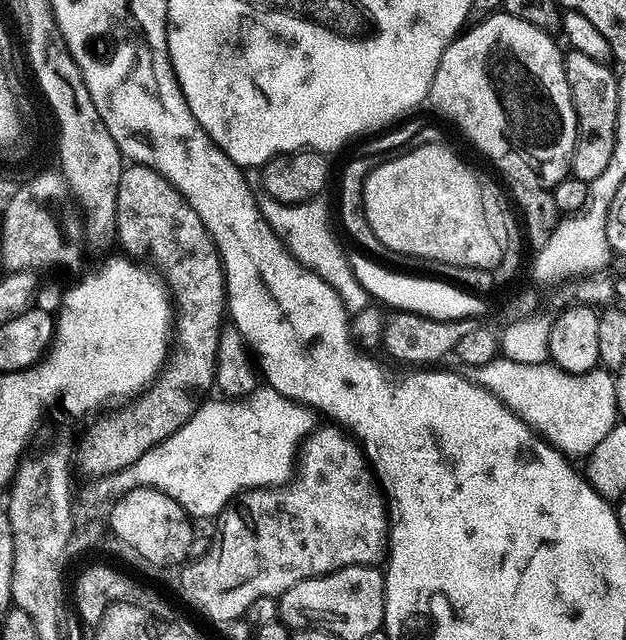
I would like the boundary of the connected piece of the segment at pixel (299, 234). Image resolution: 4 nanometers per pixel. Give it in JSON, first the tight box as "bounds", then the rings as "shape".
{"bounds":[254,190,372,314],"shape":[[[261,190],[255,191],[254,197],[260,214],[266,219],[268,226],[272,226],[274,233],[282,237],[282,242],[287,250],[305,268],[312,270],[320,278],[324,278],[324,282],[328,282],[328,286],[332,286],[332,290],[336,290],[336,294],[346,307],[347,313],[353,314],[371,307],[372,297],[366,293],[364,286],[360,286],[360,278],[356,278],[356,274],[352,270],[351,257],[348,252],[346,256],[341,242],[338,241],[339,233],[336,228],[336,233],[334,233],[334,228],[330,225],[332,208],[331,205],[329,208],[325,204],[325,199],[315,198],[305,200],[302,204],[285,204],[272,198],[272,194]]]}

